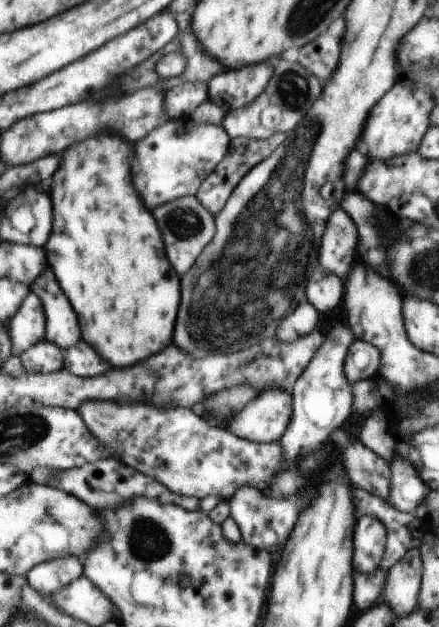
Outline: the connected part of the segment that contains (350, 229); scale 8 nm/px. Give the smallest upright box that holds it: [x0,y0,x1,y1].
[319,209,358,281]

